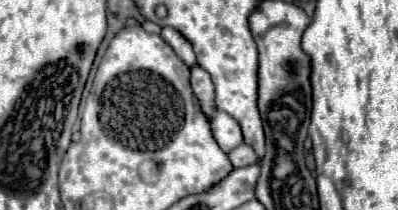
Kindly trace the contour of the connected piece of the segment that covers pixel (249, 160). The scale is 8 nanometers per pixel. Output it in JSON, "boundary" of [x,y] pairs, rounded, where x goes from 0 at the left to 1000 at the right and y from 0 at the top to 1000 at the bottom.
{"boundary":[[[606,686],[606,695],[595,695],[595,705],[585,705],[585,714],[575,724],[575,762],[585,771],[590,800],[601,800],[601,790],[641,781],[651,752],[646,752],[646,733],[641,733],[641,714],[636,714],[631,695]]]}

